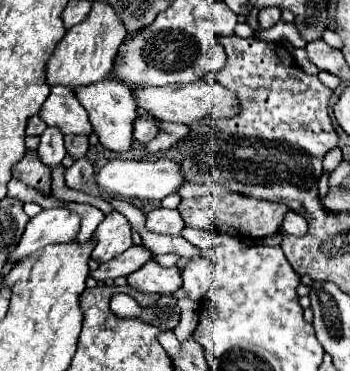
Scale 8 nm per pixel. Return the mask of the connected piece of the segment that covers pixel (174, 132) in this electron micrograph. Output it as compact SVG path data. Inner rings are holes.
M157 121L157 123L159 123L159 133L146 145L148 153L165 151L165 149L173 147L181 137L185 137L189 133L189 127L181 125L181 123L167 123L167 121Z

